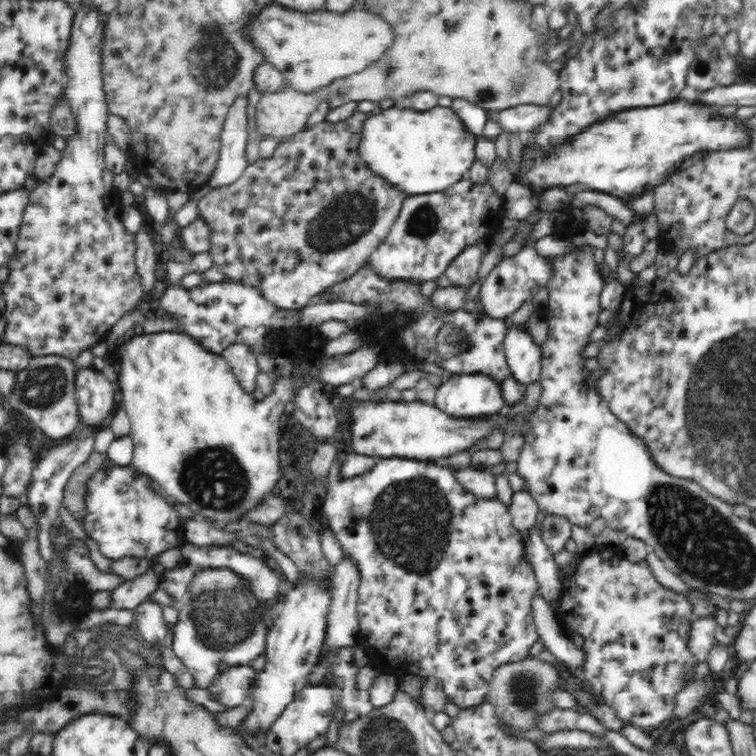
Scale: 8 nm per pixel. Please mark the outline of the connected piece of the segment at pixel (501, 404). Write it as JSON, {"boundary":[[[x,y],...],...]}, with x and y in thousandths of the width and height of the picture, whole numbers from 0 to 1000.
{"boundary":[[[594,495],[579,511],[574,534],[604,553],[640,552],[671,537],[659,511],[636,495]]]}

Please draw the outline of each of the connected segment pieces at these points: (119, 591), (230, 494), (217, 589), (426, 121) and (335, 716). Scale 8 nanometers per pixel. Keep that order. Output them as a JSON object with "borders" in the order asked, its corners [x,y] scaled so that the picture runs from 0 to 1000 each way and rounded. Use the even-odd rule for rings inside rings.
{"borders":[[[[201,757],[173,769],[163,769],[148,780],[152,804],[165,804],[177,810],[183,800],[205,783],[209,767],[210,762]]],[[[189,439],[156,452],[155,459],[159,492],[152,512],[156,516],[156,533],[167,544],[173,562],[171,578],[177,591],[175,615],[196,630],[221,659],[239,667],[259,684],[288,694],[315,689],[315,683],[335,672],[370,634],[369,554],[381,532],[389,532],[394,519],[413,505],[446,513],[481,499],[501,481],[501,463],[487,458],[444,474],[426,471],[423,476],[415,474],[399,480],[386,479],[390,487],[381,496],[365,500],[368,516],[354,524],[354,534],[339,534],[333,521],[315,505],[303,480],[292,470],[272,463],[250,442]]],[[[262,753],[254,788],[250,799],[237,806],[228,858],[249,885],[257,909],[279,918],[291,876],[323,881],[351,862],[353,839],[344,819],[347,802],[328,783],[323,767],[302,754]]],[[[534,138],[505,144],[500,151],[489,149],[479,164],[479,175],[472,190],[475,213],[485,218],[489,228],[519,245],[529,255],[538,258],[569,257],[593,249],[606,241],[606,235],[619,230],[628,210],[628,180],[614,172],[611,160],[595,142],[575,140],[569,146],[553,147]]],[[[452,739],[450,746],[439,751],[437,758],[438,766],[438,800],[433,812],[431,839],[421,862],[421,873],[415,878],[415,888],[422,892],[422,907],[431,907],[444,917],[444,929],[438,946],[438,954],[434,960],[431,972],[434,974],[433,985],[443,987],[447,978],[447,959],[456,950],[455,939],[450,935],[448,918],[454,910],[454,898],[443,890],[443,870],[455,857],[466,857],[472,853],[471,840],[475,836],[475,823],[472,821],[472,799],[474,799],[474,775],[476,772],[474,765],[474,753],[468,753],[466,743]]]]}

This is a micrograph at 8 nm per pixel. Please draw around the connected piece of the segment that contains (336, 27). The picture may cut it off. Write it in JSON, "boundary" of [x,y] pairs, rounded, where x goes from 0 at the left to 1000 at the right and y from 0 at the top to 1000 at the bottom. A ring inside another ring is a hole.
{"boundary":[[[364,1],[352,7],[317,37],[320,52],[397,120],[456,106],[468,95],[481,93],[489,82],[500,79],[519,50],[513,32],[481,13],[463,13],[455,19],[429,13],[407,19],[378,12]]]}

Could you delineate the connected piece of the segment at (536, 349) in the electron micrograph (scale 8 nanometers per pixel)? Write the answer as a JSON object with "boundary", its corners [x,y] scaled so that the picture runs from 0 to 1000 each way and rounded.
{"boundary":[[[692,430],[673,434],[665,456],[683,503],[698,509],[716,501],[718,460],[706,452]]]}

